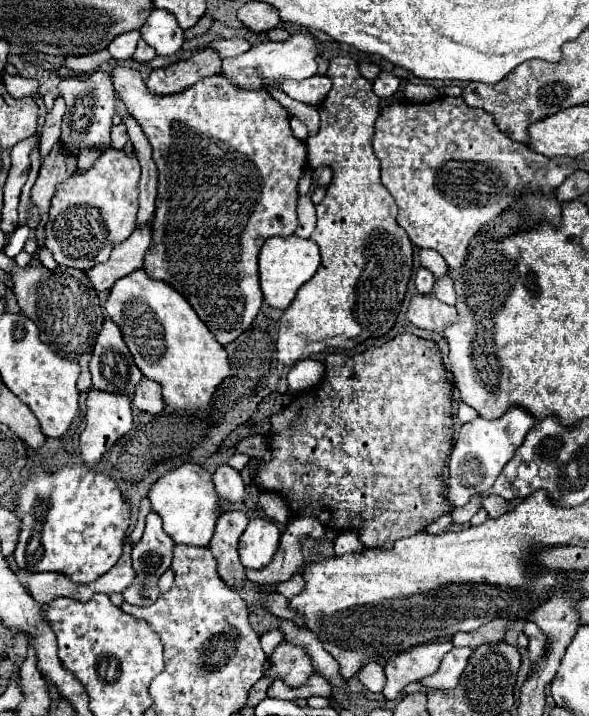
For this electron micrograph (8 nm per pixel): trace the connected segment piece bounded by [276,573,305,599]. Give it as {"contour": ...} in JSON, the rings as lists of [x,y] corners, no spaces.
{"contour":[[[297,573],[288,581],[277,584],[276,590],[285,598],[291,599],[291,597],[299,594],[303,590],[304,586],[305,582],[303,581],[301,574]]]}

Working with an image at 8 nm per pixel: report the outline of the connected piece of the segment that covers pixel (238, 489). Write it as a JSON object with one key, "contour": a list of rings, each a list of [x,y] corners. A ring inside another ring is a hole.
{"contour":[[[221,465],[213,475],[213,485],[219,497],[229,503],[241,503],[245,497],[245,483],[241,473],[229,465]]]}

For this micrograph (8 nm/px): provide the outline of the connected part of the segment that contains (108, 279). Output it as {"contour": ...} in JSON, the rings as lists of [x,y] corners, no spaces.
{"contour":[[[145,223],[145,225],[137,227],[129,235],[129,239],[115,245],[111,251],[111,257],[103,265],[97,265],[95,269],[87,271],[93,287],[97,291],[111,289],[111,285],[119,277],[125,277],[127,273],[139,269],[143,265],[143,257],[145,257],[149,245],[151,245],[151,223]]]}

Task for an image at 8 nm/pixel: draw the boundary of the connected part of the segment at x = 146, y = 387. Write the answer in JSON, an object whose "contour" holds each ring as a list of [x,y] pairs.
{"contour":[[[145,379],[143,383],[139,383],[139,389],[135,389],[135,399],[133,399],[135,407],[147,413],[161,413],[165,403],[163,403],[163,395],[161,395],[161,385],[157,381]]]}

